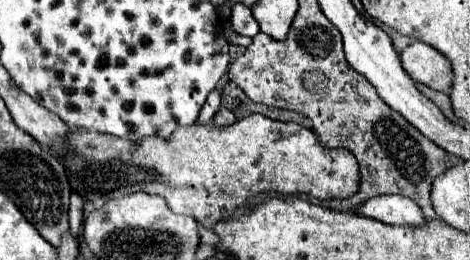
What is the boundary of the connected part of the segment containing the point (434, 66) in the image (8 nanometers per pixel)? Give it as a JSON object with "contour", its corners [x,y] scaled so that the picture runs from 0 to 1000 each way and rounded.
{"contour":[[[885,154],[855,192],[851,231],[877,308],[915,331],[919,346],[936,346],[949,362],[957,354],[966,308],[962,254],[953,223],[945,223],[945,208],[936,208],[919,177]]]}

